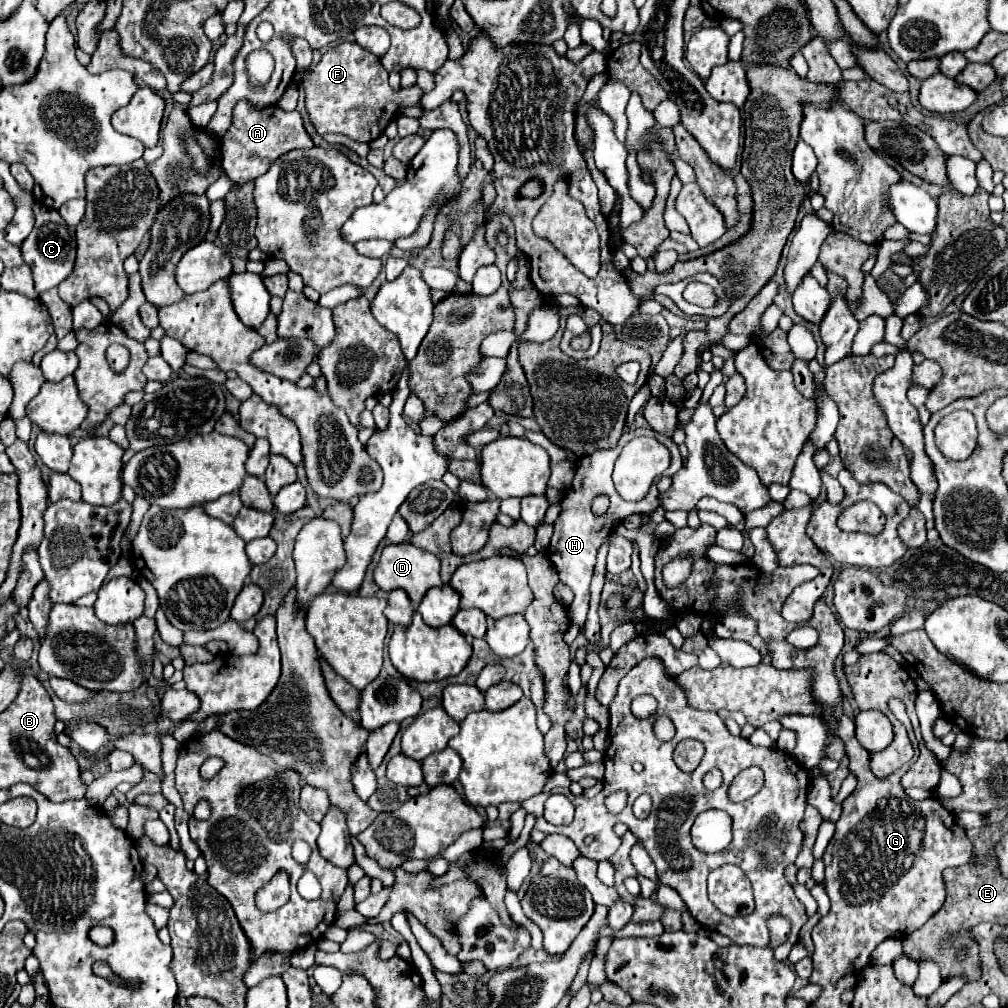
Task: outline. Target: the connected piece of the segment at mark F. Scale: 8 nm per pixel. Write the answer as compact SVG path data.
M342 42L330 48L314 70L302 76L302 82L306 88L306 108L316 130L320 134L346 134L358 142L378 138L402 106L418 106L422 96L416 86L394 92L388 84L388 72L382 68L380 58L360 48L356 42Z

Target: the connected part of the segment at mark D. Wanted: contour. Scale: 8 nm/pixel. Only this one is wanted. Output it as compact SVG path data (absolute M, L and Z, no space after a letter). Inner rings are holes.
M408 542L404 544L390 544L382 550L382 558L374 570L374 580L376 584L384 590L384 592L390 592L390 590L396 590L396 588L402 588L408 598L412 600L414 606L420 604L420 600L424 598L424 594L434 588L434 586L442 586L442 580L440 580L440 560L436 560L436 556L432 556L432 552L424 552Z

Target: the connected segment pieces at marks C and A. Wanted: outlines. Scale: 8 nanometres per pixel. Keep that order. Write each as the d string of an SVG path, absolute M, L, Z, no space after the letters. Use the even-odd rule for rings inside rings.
M36 204L34 216L36 216L36 226L30 232L30 236L22 242L20 248L22 248L24 262L32 268L34 288L40 294L44 290L58 286L72 272L74 258L76 258L76 238L74 238L74 228L64 224L64 220L58 216L58 212L54 208Z
M238 102L234 108L232 128L222 138L222 168L230 180L244 184L262 176L270 164L282 154L294 148L312 148L314 142L304 128L302 116L294 112L284 112L278 106L268 106L264 110L252 110L248 102Z

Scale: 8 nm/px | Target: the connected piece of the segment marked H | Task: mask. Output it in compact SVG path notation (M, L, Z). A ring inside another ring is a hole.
M638 428L638 430L630 430L630 432L622 434L622 438L620 438L616 448L612 448L612 450L596 450L594 454L584 456L580 462L576 462L578 466L576 466L576 476L572 480L572 486L566 490L564 498L560 500L562 512L560 512L558 520L554 522L554 534L552 534L548 550L550 550L550 560L552 560L554 568L558 570L560 580L564 584L568 584L572 588L572 592L574 592L574 600L570 604L570 610L572 610L572 622L578 624L578 626L582 626L586 622L588 586L590 586L590 578L592 578L592 572L594 572L594 566L596 566L596 554L602 548L604 540L612 534L616 522L622 522L628 516L638 514L638 512L654 512L658 508L658 490L656 490L656 486L652 486L648 496L644 500L636 502L636 504L628 504L628 502L622 500L622 508L620 508L620 496L614 490L614 484L612 484L612 478L610 478L614 460L618 458L618 452L624 448L626 442L630 442L636 436L654 436L654 438L662 440L662 444L670 450L670 458L672 458L672 464L666 470L666 476L672 476L672 474L678 472L678 468L682 466L682 458L680 458L678 446L670 438L664 438L658 432L654 432L654 430ZM596 494L608 494L608 498L610 498L610 508L608 508L608 512L604 516L594 516L590 512L590 502L592 502L592 498Z

